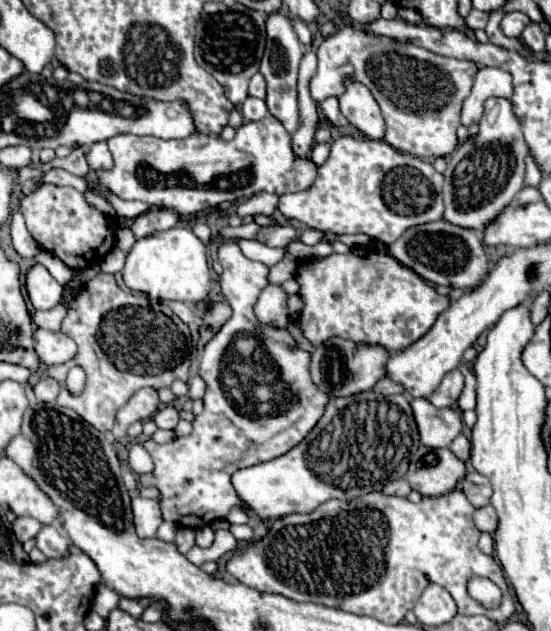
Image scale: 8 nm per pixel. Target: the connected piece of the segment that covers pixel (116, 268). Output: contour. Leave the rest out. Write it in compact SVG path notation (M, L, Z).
M113 248L101 260L101 270L103 272L109 272L109 274L115 274L115 272L121 272L123 270L123 264L125 264L125 252L121 252L119 248Z

